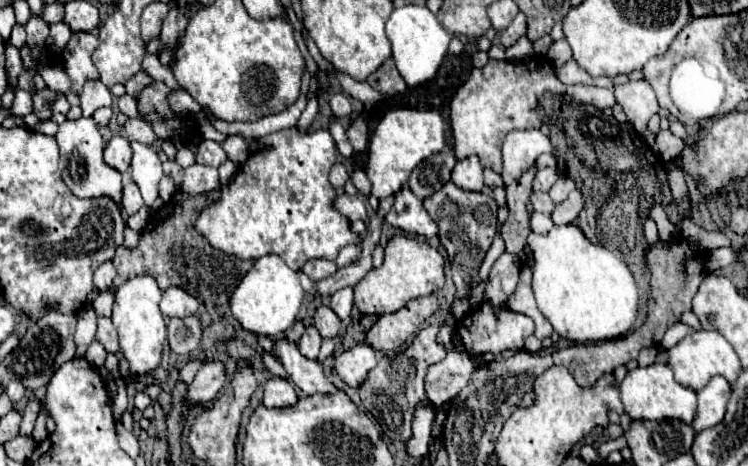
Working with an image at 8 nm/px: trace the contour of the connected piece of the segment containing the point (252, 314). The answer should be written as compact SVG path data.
M264 255L254 263L254 267L246 273L246 277L232 293L230 307L232 315L240 321L246 331L266 337L278 337L294 325L302 307L302 299L304 289L300 285L298 273L292 271L278 255Z

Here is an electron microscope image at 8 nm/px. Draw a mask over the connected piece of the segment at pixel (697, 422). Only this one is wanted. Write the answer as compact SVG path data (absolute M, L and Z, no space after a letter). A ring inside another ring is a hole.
M714 377L698 393L698 407L696 407L696 417L692 421L692 429L696 433L700 433L702 429L708 429L708 427L722 423L728 399L730 399L728 381L722 377Z

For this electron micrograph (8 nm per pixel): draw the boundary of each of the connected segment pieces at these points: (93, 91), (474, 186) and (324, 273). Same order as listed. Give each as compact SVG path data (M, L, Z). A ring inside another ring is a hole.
M88 81L84 85L84 91L80 93L80 107L84 111L84 117L90 117L96 109L110 105L112 103L112 93L104 83L100 81Z
M470 155L468 159L462 159L456 163L452 171L452 183L456 183L460 189L466 189L466 191L482 191L484 187L482 165L476 155Z
M310 259L304 267L302 267L302 273L306 273L312 281L320 281L320 279L326 279L330 275L336 273L336 263L330 261L330 259Z

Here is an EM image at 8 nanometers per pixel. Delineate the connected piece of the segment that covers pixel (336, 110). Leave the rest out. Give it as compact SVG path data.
M338 93L330 99L330 107L332 107L332 113L336 117L350 117L352 113L352 107L350 107L350 99L346 93Z

